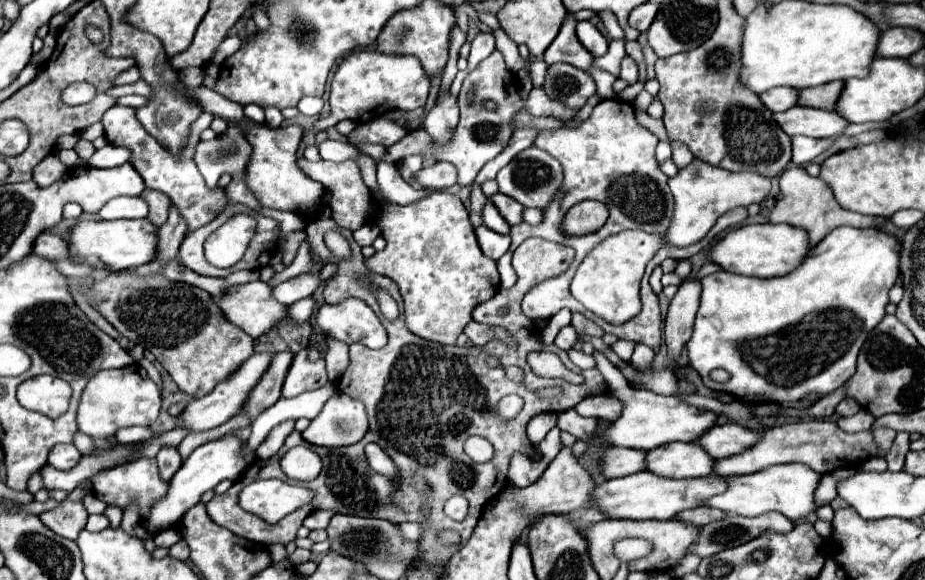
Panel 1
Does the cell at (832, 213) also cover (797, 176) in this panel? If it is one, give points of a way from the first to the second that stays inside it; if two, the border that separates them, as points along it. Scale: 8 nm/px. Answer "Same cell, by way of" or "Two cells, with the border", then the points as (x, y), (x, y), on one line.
Same cell, by way of (816, 196)

